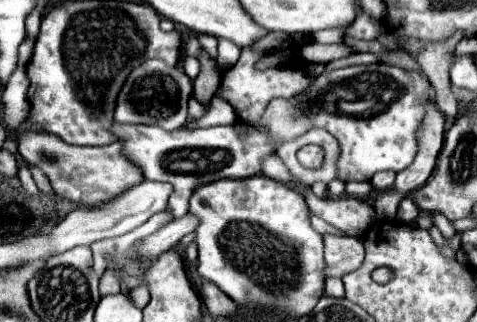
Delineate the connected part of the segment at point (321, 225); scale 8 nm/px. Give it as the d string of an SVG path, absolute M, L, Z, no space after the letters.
M312 214L312 226L314 226L322 236L328 236L328 234L332 234L332 236L346 236L342 230L330 226L328 222L324 222L322 218L318 218L318 216L314 216L314 214Z

